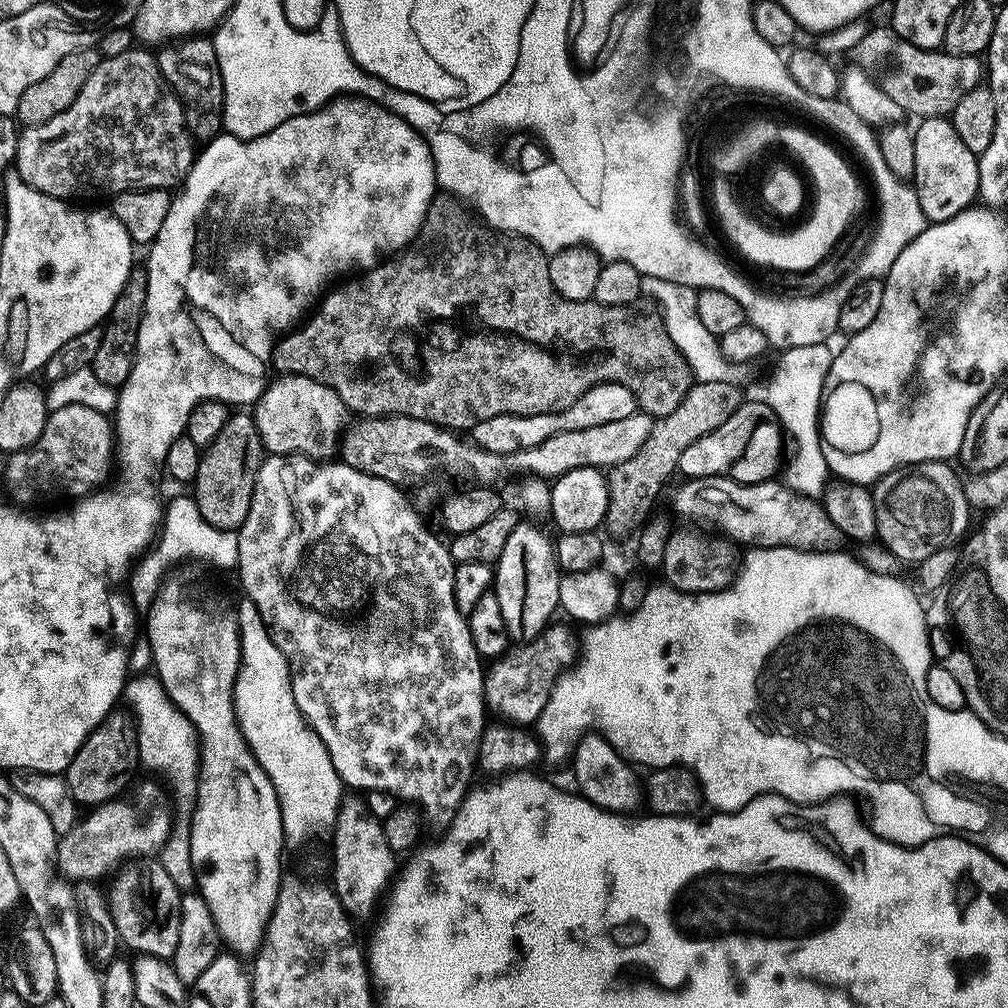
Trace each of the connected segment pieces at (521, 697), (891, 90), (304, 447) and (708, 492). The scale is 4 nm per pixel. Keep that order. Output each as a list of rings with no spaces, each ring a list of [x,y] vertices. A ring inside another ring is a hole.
[[[549,623],[539,636],[513,647],[487,669],[484,698],[489,709],[508,714],[511,721],[521,726],[531,725],[540,717],[560,677],[578,660],[578,636],[566,625],[556,623]]]
[[[890,26],[869,27],[854,49],[855,63],[874,73],[880,88],[902,106],[909,117],[947,117],[970,90],[981,87],[986,64],[980,56],[952,56],[943,50],[919,48],[902,38]]]
[[[284,374],[276,379],[280,380],[271,381],[254,405],[254,419],[265,449],[277,456],[309,456],[321,462],[335,457],[332,455],[341,447],[346,432],[344,423],[350,419],[342,398],[314,378]]]
[[[688,478],[673,494],[672,504],[678,515],[685,516],[692,523],[689,525],[704,530],[716,527],[715,531],[721,537],[737,545],[748,544],[744,546],[752,548],[804,548],[815,545],[812,543],[815,542],[816,535],[829,531],[830,528],[823,507],[815,499],[801,496],[783,483],[775,484],[774,480],[769,478],[763,484],[745,487],[744,505],[736,501],[736,496],[732,493],[733,481],[727,478]]]

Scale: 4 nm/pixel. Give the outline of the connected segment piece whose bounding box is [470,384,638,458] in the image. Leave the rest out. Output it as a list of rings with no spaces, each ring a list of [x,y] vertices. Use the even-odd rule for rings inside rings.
[[[599,384],[588,388],[582,398],[561,412],[543,412],[529,416],[498,414],[489,420],[480,420],[470,430],[470,436],[479,447],[509,457],[515,452],[525,452],[534,446],[542,446],[546,438],[562,434],[566,430],[590,430],[590,426],[606,426],[606,422],[619,422],[621,418],[630,418],[638,410],[635,392],[621,384]]]

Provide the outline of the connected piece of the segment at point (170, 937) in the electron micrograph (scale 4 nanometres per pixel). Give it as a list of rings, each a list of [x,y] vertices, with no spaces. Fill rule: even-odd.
[[[152,858],[147,862],[132,862],[121,867],[111,880],[112,885],[107,885],[106,891],[114,926],[121,941],[125,945],[129,944],[134,950],[133,953],[171,961],[174,950],[178,950],[182,895],[182,890],[174,882],[174,878],[166,874],[159,859]]]

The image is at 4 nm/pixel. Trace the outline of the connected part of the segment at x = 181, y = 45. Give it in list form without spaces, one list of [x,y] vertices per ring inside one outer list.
[[[192,34],[187,38],[165,43],[164,46],[161,52],[155,53],[158,66],[166,82],[184,104],[186,123],[193,135],[199,141],[207,142],[221,131],[224,110],[224,87],[218,68],[216,45],[207,35]]]

